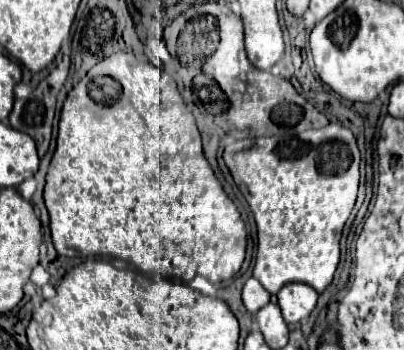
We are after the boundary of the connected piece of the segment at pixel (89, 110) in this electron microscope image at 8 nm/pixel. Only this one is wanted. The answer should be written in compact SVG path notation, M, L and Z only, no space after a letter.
M119 52L113 54L109 58L105 58L103 62L99 62L93 72L89 72L85 88L93 86L95 76L109 76L113 80L119 82L121 90L109 90L109 92L101 92L101 98L89 98L89 90L83 90L81 84L77 84L73 88L73 92L69 92L69 98L65 100L63 108L61 108L61 118L58 123L57 148L53 154L53 160L49 164L49 172L47 172L47 184L45 184L45 206L49 210L49 218L51 218L51 236L53 236L53 246L57 250L57 254L61 256L110 256L131 262L136 270L143 274L161 274L161 276L177 276L185 282L193 280L195 276L203 276L207 278L211 284L219 284L229 280L233 274L239 272L243 258L245 258L245 246L247 246L247 232L245 232L245 224L235 208L235 204L231 202L231 198L223 192L219 180L215 178L207 158L203 156L201 150L201 134L195 126L195 118L193 114L187 110L177 84L173 82L171 76L167 76L163 70L159 70L155 64L151 62L141 62L137 60L133 54L127 52Z

